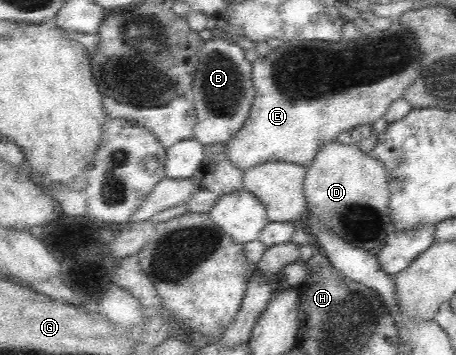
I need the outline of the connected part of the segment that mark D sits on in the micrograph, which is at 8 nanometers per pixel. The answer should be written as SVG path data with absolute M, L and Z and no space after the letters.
M335 140L321 147L313 163L306 168L302 186L307 202L307 213L320 223L322 229L353 244L353 247L360 247L371 255L376 255L385 245L386 237L395 231L390 218L390 189L384 165L373 156L360 151L355 143L345 144Z

